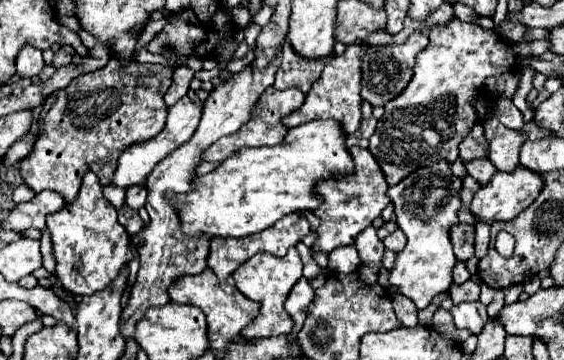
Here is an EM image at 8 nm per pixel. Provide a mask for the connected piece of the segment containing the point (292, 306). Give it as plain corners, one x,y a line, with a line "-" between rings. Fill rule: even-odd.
299,278
297,286
293,286
293,290
291,290
291,294
289,294
287,302
285,302
285,310
287,310
287,312
291,314
291,318
295,320
295,328
293,328
293,332
289,334
289,338
295,338
297,332
301,330
301,326
303,326
303,322
305,322
307,308
309,308
309,304
313,302
313,294
315,294
315,290
313,290
313,286
311,286
311,282
309,282
307,278

